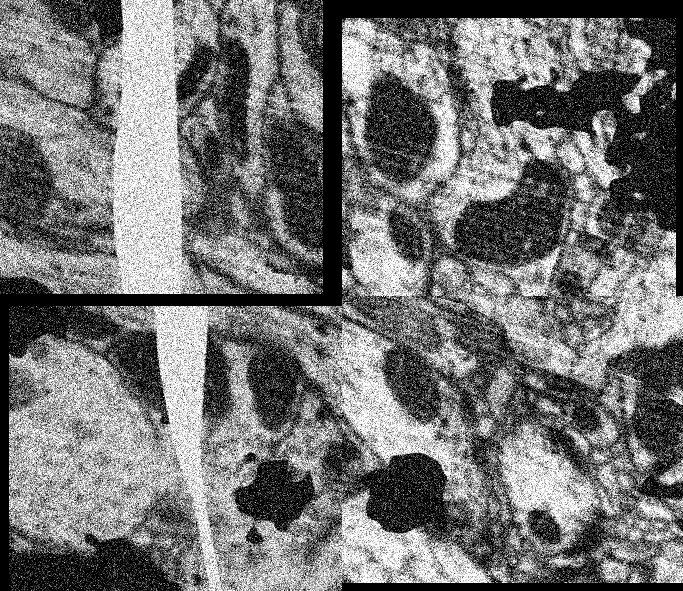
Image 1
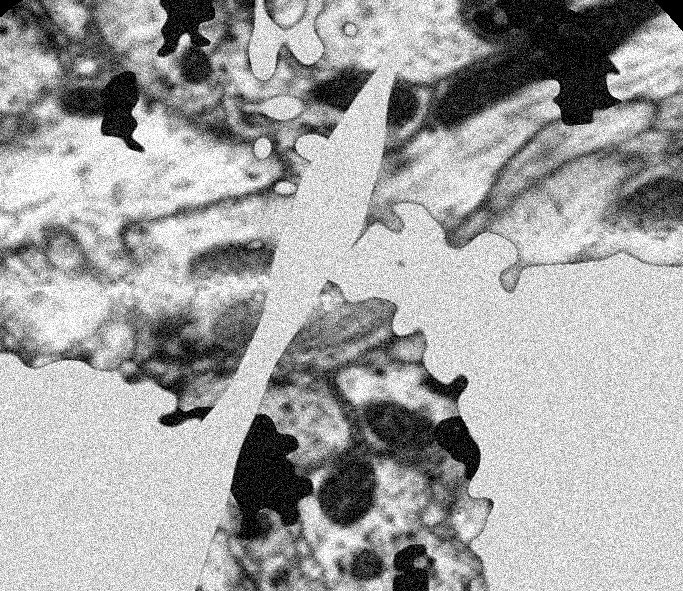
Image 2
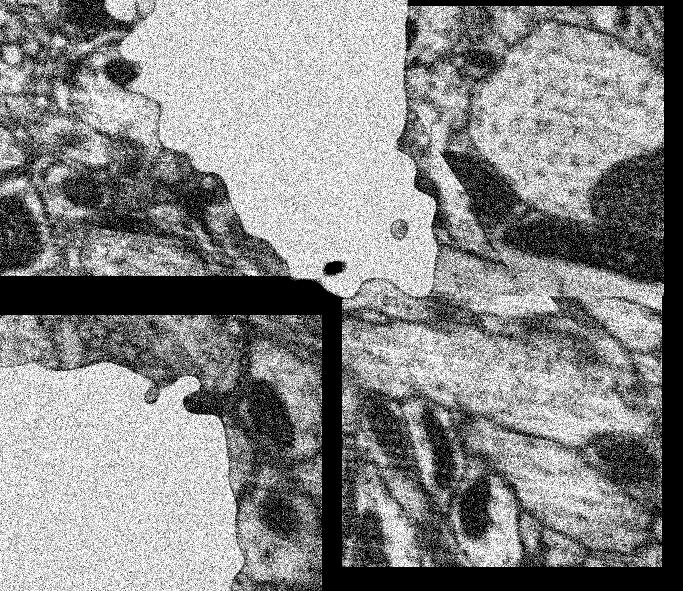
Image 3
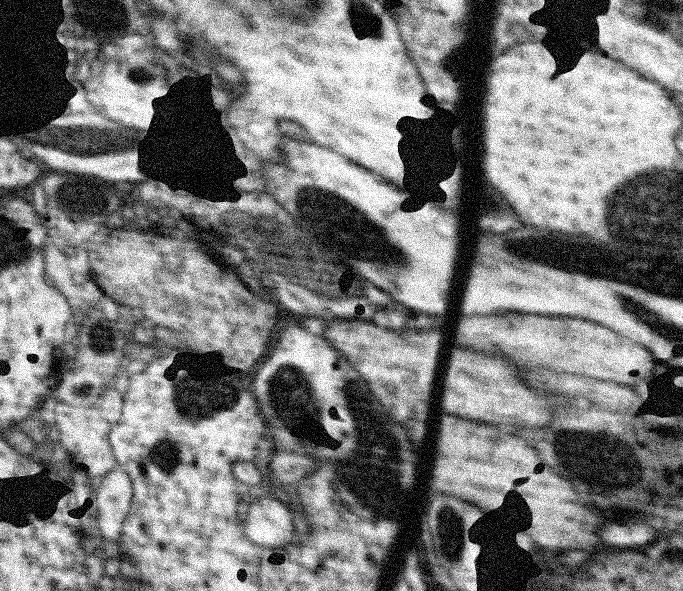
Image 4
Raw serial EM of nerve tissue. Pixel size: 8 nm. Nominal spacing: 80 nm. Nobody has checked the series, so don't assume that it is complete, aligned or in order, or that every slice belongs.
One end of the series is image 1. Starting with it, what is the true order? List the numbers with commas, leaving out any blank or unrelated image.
1, 3, 2, 4

